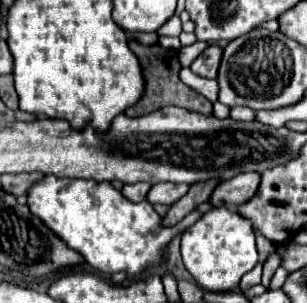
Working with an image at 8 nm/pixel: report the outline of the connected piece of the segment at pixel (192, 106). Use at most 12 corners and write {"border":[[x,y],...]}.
{"border":[[129,40],[145,90],[127,116],[179,106],[211,114],[211,102],[179,80],[175,50]]}

